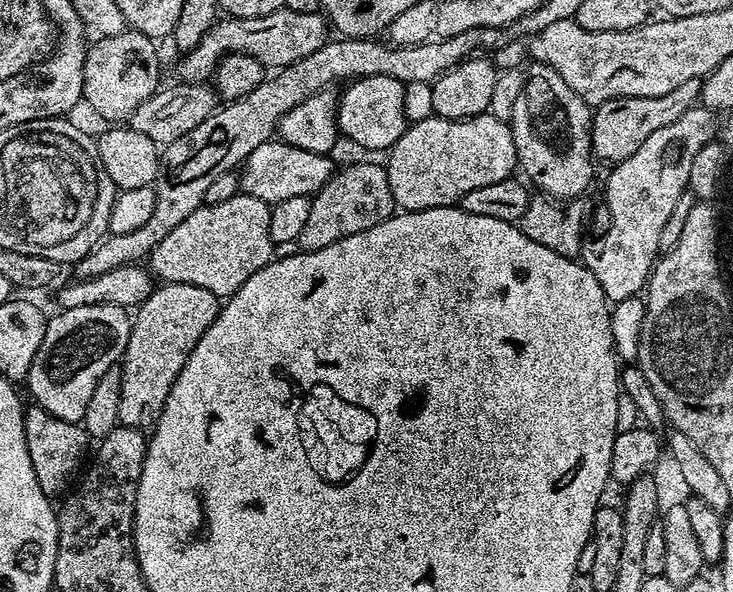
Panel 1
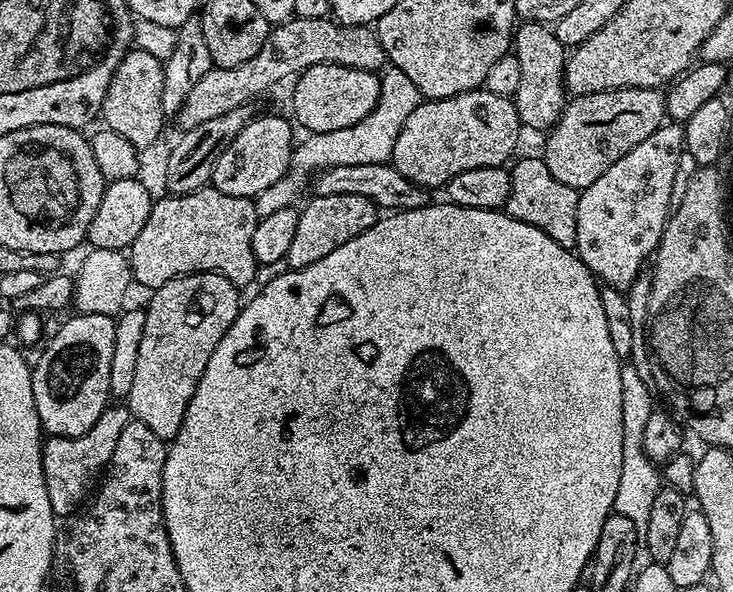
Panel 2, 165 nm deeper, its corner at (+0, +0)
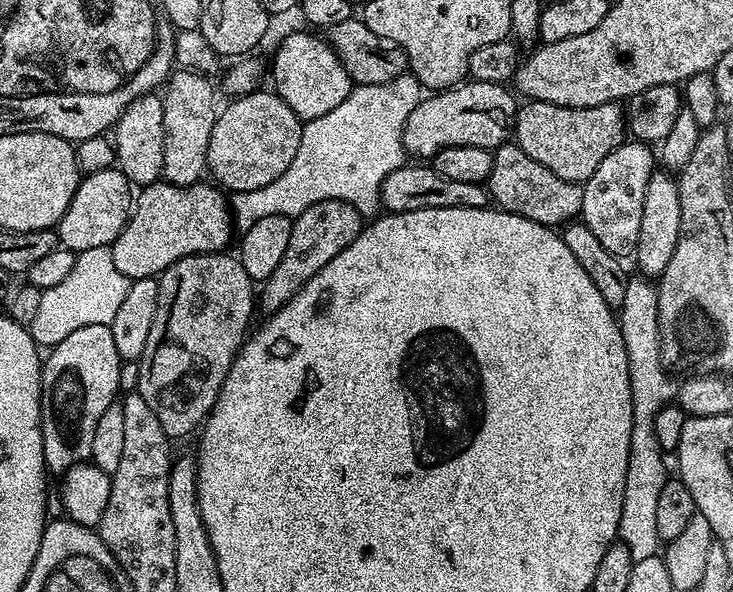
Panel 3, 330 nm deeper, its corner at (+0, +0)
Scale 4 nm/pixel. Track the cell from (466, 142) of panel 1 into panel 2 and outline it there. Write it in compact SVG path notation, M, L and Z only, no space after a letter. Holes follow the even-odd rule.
M483 87L441 100L425 99L414 110L414 114L406 118L406 126L402 126L398 142L394 142L390 163L398 170L398 174L402 174L402 178L429 190L440 190L450 182L450 178L463 174L466 170L478 170L480 166L507 165L517 155L516 139L520 132L522 133L522 125L515 103L509 97L490 94Z

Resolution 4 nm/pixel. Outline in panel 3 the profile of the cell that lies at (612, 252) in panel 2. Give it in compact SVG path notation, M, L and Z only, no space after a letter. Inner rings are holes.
M625 142L606 154L606 158L598 162L598 170L594 170L594 174L590 174L590 178L584 181L580 211L582 222L590 226L590 230L594 230L598 242L602 242L602 246L606 246L610 254L623 257L624 252L631 253L638 242L642 204L653 171L653 149L643 142Z

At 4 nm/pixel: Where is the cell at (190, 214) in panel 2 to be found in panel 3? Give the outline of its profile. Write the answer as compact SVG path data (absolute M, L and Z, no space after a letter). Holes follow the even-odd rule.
M157 182L143 185L135 193L132 214L122 234L118 234L110 247L118 274L131 282L138 278L159 277L174 262L187 256L223 252L229 247L232 232L234 221L230 200L219 187L208 182L185 188Z

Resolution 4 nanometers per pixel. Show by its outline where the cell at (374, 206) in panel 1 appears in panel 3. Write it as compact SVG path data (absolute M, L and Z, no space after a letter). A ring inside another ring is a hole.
M341 200L314 202L314 206L302 210L302 214L298 214L292 221L290 242L286 246L282 262L278 262L274 274L263 281L261 288L264 289L261 292L259 289L259 311L261 308L264 314L271 314L286 306L286 302L290 302L290 298L294 298L294 294L298 294L298 290L302 290L302 286L306 286L306 282L310 282L310 278L314 278L314 274L318 274L318 270L322 270L322 266L330 262L330 258L342 254L342 250L346 250L346 246L350 246L350 242L358 238L365 223L365 217L360 215L355 206Z

